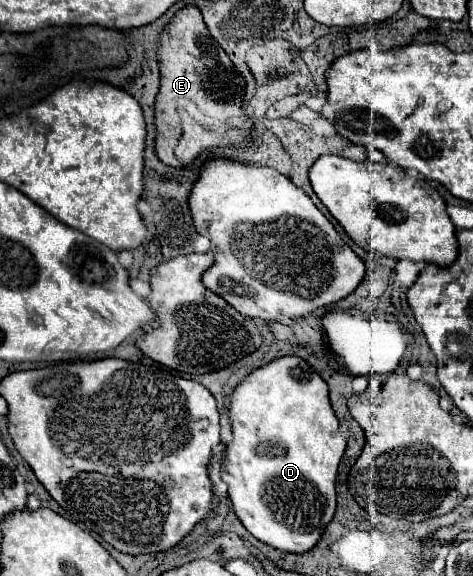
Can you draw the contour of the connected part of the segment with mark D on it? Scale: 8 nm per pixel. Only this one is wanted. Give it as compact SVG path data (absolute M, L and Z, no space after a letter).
M280 356L270 360L268 364L252 370L232 392L230 396L230 410L228 410L228 418L232 424L232 442L226 444L226 452L224 452L224 460L220 466L220 476L228 486L228 496L232 502L232 508L236 512L236 516L240 518L240 522L244 524L244 528L258 538L260 542L270 544L272 548L284 550L284 552L306 552L312 546L316 546L316 540L320 540L322 530L328 526L328 522L334 518L334 510L336 510L336 472L338 472L338 462L346 450L346 438L340 432L340 422L330 406L330 398L328 398L328 386L326 382L320 378L320 374L300 356Z

